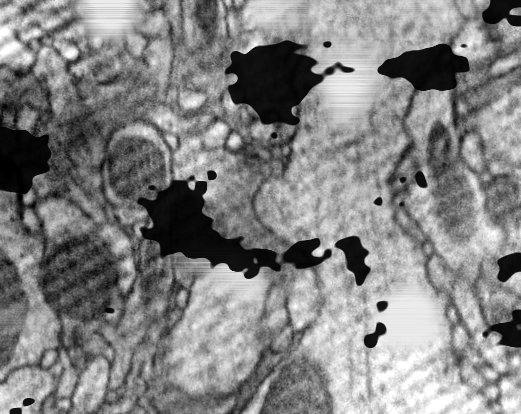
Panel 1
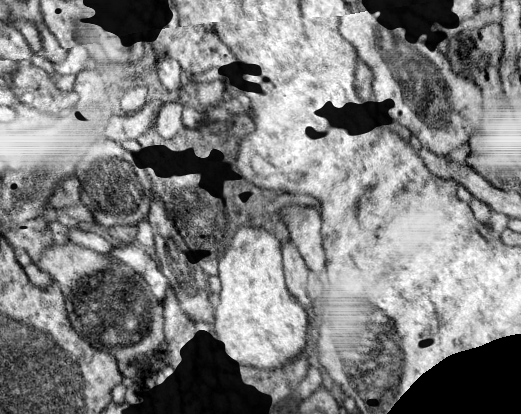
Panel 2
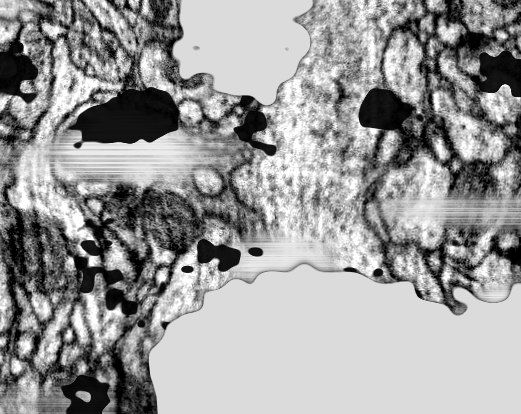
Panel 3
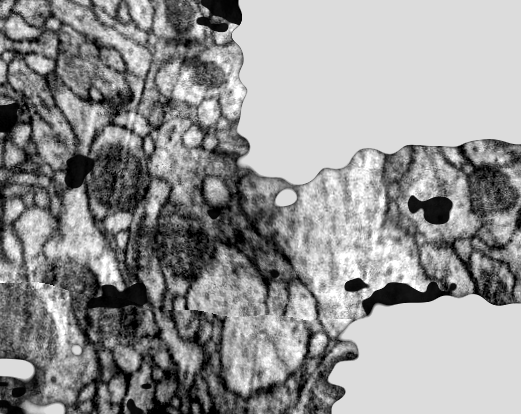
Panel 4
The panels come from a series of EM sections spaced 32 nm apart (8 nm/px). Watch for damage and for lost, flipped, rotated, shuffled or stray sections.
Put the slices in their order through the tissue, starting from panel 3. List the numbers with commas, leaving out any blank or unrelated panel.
3, 4, 1, 2

